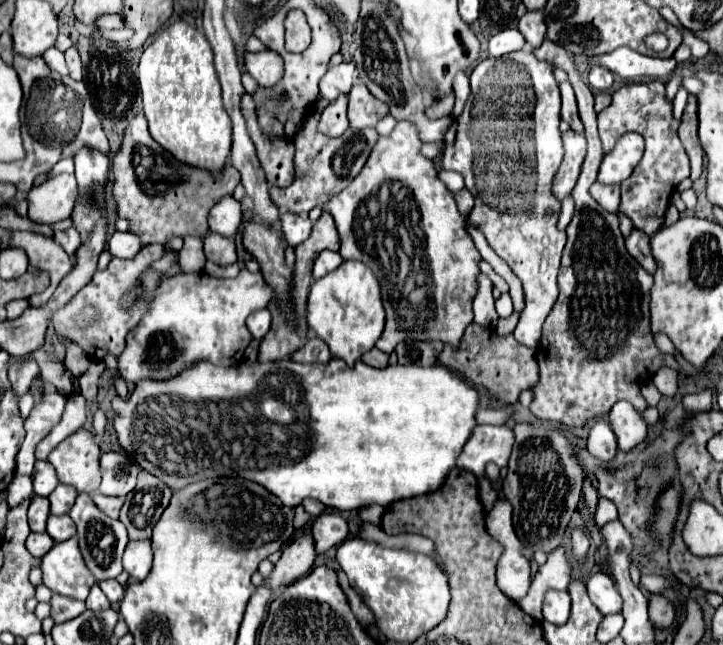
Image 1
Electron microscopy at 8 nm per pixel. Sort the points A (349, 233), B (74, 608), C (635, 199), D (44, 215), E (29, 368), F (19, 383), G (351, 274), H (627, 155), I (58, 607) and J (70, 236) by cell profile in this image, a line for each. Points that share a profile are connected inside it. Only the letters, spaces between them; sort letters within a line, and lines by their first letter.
A
B I
C
D
E F
G
H
J

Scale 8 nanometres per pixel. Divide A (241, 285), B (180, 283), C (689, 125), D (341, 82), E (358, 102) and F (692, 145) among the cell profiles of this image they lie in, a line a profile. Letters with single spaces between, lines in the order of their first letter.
A B
C F
D
E

